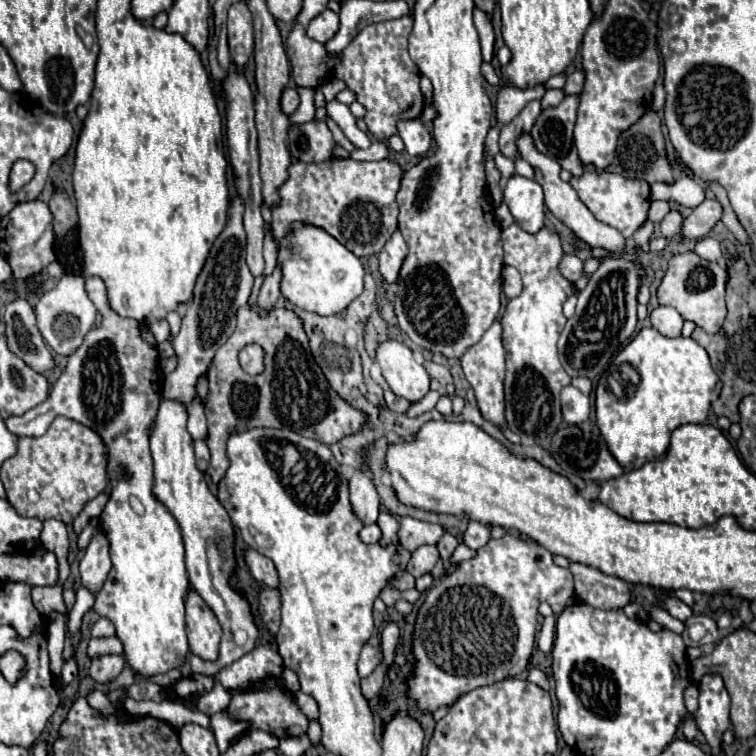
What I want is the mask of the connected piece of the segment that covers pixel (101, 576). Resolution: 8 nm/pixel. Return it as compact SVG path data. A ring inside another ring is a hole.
M98 532L90 538L86 554L80 560L82 586L88 588L96 596L100 586L104 584L110 568L112 568L112 562L108 556L108 540L103 532Z

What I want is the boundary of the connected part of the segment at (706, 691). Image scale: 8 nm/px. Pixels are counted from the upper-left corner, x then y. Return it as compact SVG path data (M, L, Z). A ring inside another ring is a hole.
M706 674L700 682L700 708L694 714L694 720L700 732L706 736L712 746L712 754L718 752L722 744L722 734L730 726L730 696L724 688L724 682L718 674Z

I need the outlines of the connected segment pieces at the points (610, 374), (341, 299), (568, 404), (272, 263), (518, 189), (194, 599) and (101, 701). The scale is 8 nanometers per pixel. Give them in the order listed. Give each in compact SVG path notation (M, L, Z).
M642 328L636 338L610 362L596 386L595 422L600 428L608 450L624 470L636 470L650 460L664 458L670 434L680 424L700 424L706 420L712 392L718 384L718 376L710 366L706 350L692 338L666 338L654 328Z
M294 222L288 228L288 234L278 242L278 264L282 268L282 296L290 304L320 316L344 312L346 306L358 298L364 288L362 260L336 238L332 238L326 230L308 226L304 222Z
M566 386L562 390L560 398L562 398L562 414L568 424L580 424L580 422L588 420L590 402L588 402L586 394L582 394L574 386Z
M264 226L265 238L263 244L263 256L265 260L264 275L269 276L273 273L277 265L277 244L273 235L271 228Z
M518 174L508 178L504 186L504 202L516 224L528 234L536 234L536 230L544 228L544 196L542 186L536 180Z
M188 588L186 592L186 632L192 654L198 654L204 660L214 660L218 656L222 628L194 588Z
M90 690L88 696L86 696L86 700L88 700L88 704L90 704L92 708L96 708L96 710L98 710L100 714L104 714L104 716L116 712L116 710L110 706L110 700L106 698L106 694L100 692L100 690Z

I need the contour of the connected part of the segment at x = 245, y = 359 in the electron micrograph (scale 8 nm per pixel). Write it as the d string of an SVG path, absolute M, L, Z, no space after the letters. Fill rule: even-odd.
M248 344L240 350L240 366L248 374L260 374L264 370L264 350L258 344Z

